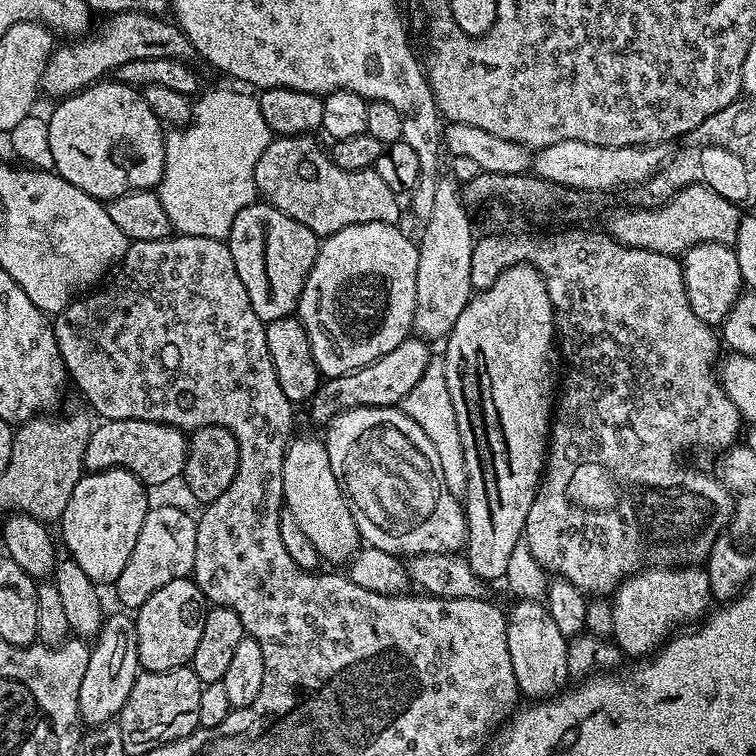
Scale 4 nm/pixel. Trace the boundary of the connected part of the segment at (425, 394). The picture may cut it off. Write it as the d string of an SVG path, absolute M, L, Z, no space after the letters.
M436 358L429 363L424 371L424 376L406 394L402 410L430 437L434 450L438 450L438 459L442 462L442 474L450 494L458 498L463 497L468 490L468 479L466 478L466 462L462 454L462 434L458 434L458 422L454 418L454 402L450 402L450 386L446 386L446 366L443 359Z

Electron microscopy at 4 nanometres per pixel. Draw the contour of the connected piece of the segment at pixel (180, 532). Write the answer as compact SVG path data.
M160 504L149 507L146 518L142 522L142 530L138 530L138 542L134 542L134 551L130 553L130 559L126 562L122 574L118 574L114 585L116 596L125 604L128 610L135 610L154 594L154 590L162 590L166 582L174 582L191 577L194 566L194 546L196 545L196 520L188 512L183 512L180 508L175 508L172 504Z

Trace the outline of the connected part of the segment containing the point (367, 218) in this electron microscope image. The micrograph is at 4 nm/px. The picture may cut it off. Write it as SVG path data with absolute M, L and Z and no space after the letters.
M315 135L276 136L262 150L254 170L256 190L263 203L290 214L294 222L310 226L317 238L333 236L346 226L378 222L399 225L401 197L370 168L342 170L316 141Z

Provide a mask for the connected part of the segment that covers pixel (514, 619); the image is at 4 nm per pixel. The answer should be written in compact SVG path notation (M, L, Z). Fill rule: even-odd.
M517 599L516 605L507 609L506 646L510 646L510 662L514 666L514 678L521 693L528 698L551 698L563 691L569 683L569 637L558 630L547 607L538 600Z

